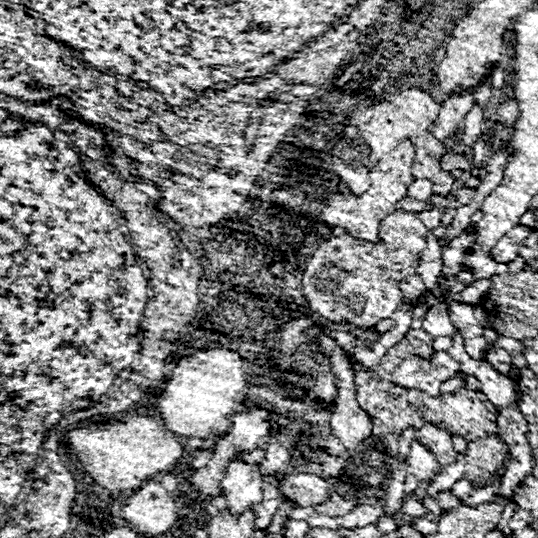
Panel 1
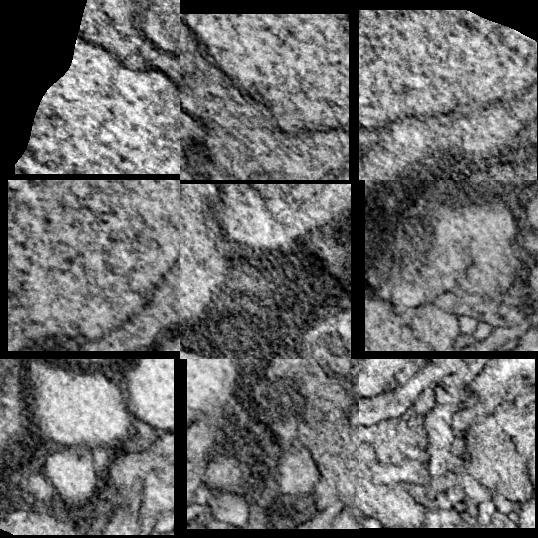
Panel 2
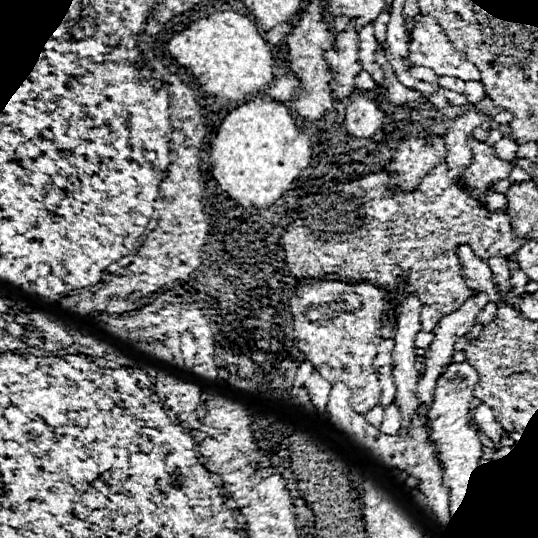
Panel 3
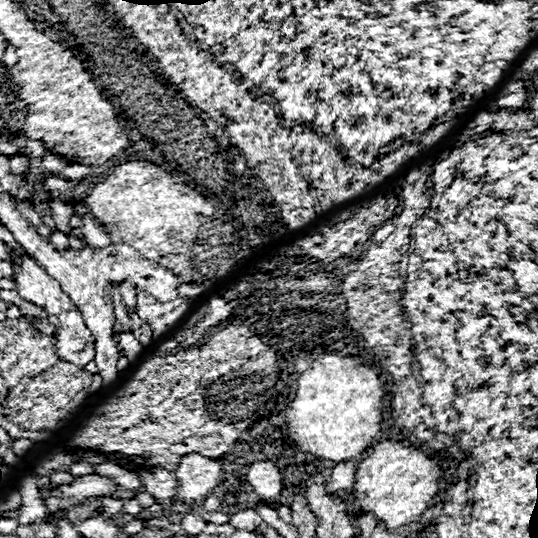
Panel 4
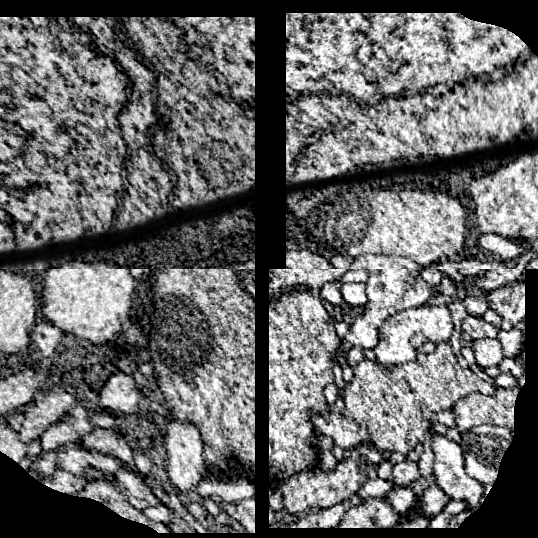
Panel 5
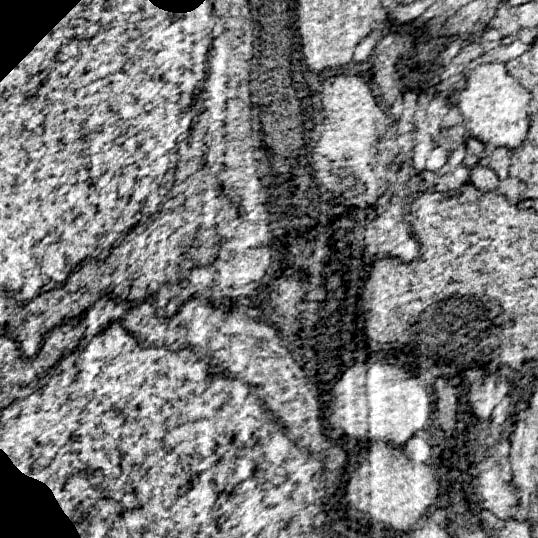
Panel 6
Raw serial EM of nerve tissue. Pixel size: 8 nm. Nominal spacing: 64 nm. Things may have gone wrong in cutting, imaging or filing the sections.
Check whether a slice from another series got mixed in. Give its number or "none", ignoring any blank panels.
none

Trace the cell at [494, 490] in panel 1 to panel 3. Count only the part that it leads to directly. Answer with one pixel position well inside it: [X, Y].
[530, 152]

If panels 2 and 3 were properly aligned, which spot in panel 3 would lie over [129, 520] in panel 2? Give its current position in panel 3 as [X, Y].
[339, 20]

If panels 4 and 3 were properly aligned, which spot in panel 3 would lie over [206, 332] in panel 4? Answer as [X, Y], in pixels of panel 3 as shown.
[322, 291]

